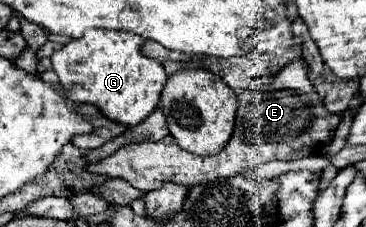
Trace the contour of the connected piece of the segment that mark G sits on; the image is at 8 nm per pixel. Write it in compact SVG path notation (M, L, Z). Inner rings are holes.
M89 29L83 37L63 45L51 55L51 61L65 97L73 103L91 103L105 117L125 127L141 123L157 107L167 81L163 65L145 57L141 43L143 39L129 31Z

